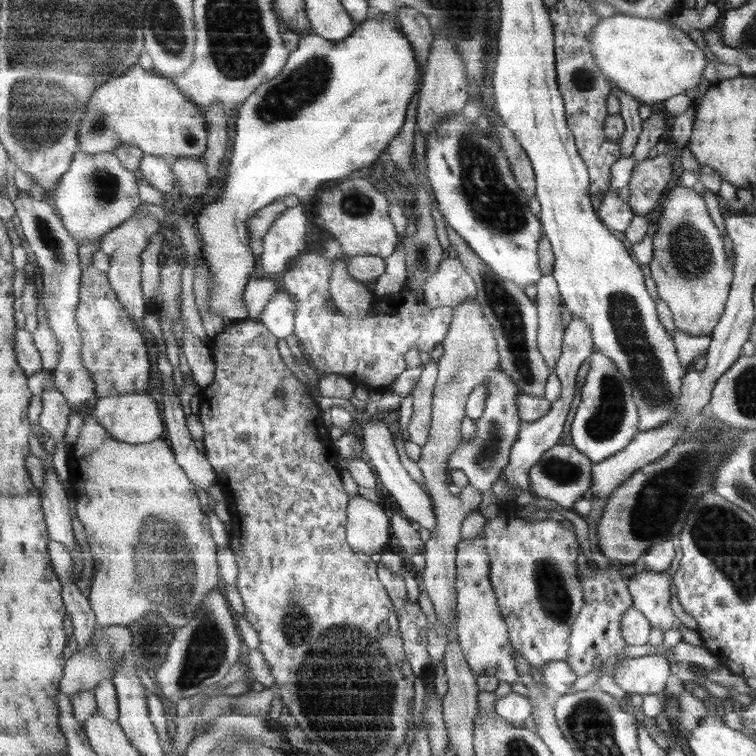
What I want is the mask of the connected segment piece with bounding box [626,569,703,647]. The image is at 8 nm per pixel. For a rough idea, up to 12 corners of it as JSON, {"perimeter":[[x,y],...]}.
{"perimeter":[[646,569],[626,584],[632,607],[652,628],[676,626],[683,641],[703,647],[699,633],[669,609],[670,576]]}

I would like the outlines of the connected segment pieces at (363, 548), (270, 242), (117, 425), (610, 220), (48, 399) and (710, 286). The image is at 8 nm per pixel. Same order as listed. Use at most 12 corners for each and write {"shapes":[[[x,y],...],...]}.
{"shapes":[[[361,495],[348,504],[348,543],[383,554],[391,518]],[[289,207],[263,238],[265,274],[285,272],[308,248],[311,220]],[[148,394],[98,398],[92,415],[128,444],[165,433]],[[614,190],[603,192],[597,216],[624,232],[633,215]],[[57,386],[42,395],[40,426],[46,437],[63,441],[73,414]],[[699,190],[663,192],[648,264],[677,329],[709,335],[732,281]]]}

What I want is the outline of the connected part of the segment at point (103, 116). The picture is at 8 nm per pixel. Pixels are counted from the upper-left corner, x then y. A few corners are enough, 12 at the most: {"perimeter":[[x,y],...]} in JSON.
{"perimeter":[[136,64],[96,90],[78,135],[172,161],[204,156],[205,112]]}

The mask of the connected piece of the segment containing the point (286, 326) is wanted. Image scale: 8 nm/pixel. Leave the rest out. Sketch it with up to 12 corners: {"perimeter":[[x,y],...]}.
{"perimeter":[[277,291],[260,320],[277,338],[295,335],[296,296]]}

